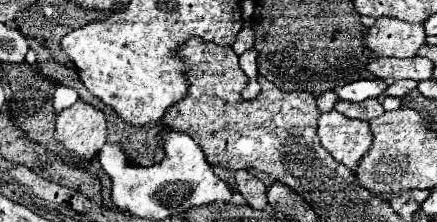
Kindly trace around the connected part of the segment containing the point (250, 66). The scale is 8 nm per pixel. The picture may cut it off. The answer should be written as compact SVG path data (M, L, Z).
M250 48L250 50L246 50L242 56L240 56L240 66L242 66L242 70L246 72L246 76L250 78L250 80L254 80L256 76L258 76L258 70L256 70L256 56L258 56L258 52L254 52L256 48Z

